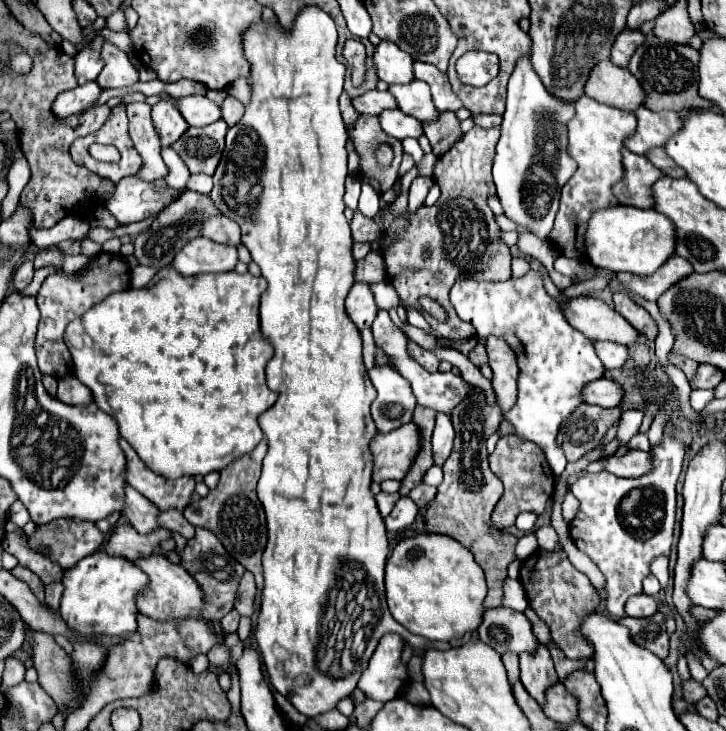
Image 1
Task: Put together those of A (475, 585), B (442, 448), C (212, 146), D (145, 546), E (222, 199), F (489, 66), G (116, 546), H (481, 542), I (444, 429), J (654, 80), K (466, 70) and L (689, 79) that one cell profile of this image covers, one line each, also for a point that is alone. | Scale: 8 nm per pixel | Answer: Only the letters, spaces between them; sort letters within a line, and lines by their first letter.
A
B I
C
D G
E
F K
H
J L

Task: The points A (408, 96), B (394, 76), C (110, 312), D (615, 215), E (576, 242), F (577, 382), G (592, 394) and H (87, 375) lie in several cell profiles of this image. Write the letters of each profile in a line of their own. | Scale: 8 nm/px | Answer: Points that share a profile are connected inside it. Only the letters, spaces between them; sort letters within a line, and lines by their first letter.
A
B
C H
D
E
F
G

